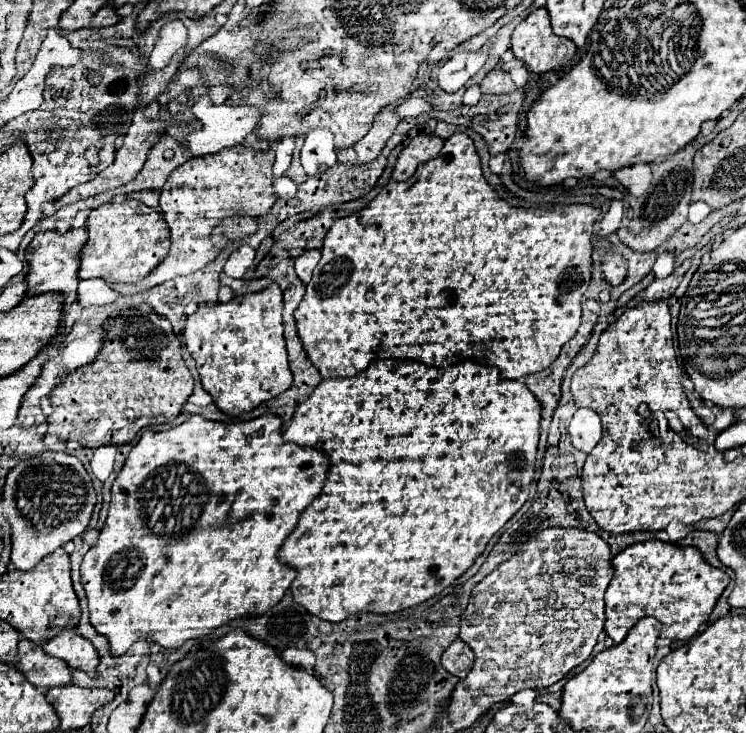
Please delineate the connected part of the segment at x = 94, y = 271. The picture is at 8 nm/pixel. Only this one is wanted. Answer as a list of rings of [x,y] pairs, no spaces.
[[[126,199],[122,203],[104,203],[92,209],[84,227],[88,233],[88,241],[80,251],[80,279],[102,277],[106,283],[136,283],[144,279],[152,269],[156,269],[162,257],[170,251],[170,229],[164,223],[164,215],[136,199]]]

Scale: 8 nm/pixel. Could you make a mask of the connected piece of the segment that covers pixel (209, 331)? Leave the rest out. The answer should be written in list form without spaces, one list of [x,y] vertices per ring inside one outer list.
[[[276,281],[258,293],[232,297],[228,303],[200,305],[192,315],[186,317],[182,339],[186,343],[188,353],[196,361],[202,387],[212,395],[214,403],[224,413],[236,417],[240,413],[252,411],[262,401],[284,393],[292,385],[292,371],[288,369],[288,355],[282,329],[282,289],[276,285]]]

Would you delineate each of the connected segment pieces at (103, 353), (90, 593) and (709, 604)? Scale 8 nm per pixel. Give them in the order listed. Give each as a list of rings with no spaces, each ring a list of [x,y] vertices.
[[[158,313],[138,317],[118,315],[108,319],[102,329],[106,331],[106,337],[98,357],[92,363],[68,373],[50,393],[52,413],[46,417],[48,433],[56,433],[64,441],[76,441],[82,447],[130,443],[142,427],[170,423],[182,411],[192,393],[192,373],[182,359],[182,345],[166,317]]]
[[[264,413],[256,419],[238,421],[238,423],[208,421],[202,415],[190,415],[184,423],[166,431],[146,429],[140,441],[132,447],[120,475],[112,485],[112,501],[110,501],[106,525],[100,531],[98,543],[90,547],[90,551],[84,555],[84,561],[80,567],[82,585],[90,607],[90,623],[100,635],[108,637],[112,655],[124,655],[138,637],[146,637],[168,649],[176,649],[188,639],[212,633],[216,627],[228,623],[230,619],[236,619],[242,615],[262,615],[268,609],[272,609],[284,597],[286,589],[292,585],[296,577],[296,569],[280,561],[280,547],[288,539],[288,535],[296,529],[302,511],[322,493],[322,487],[328,477],[328,469],[330,469],[330,461],[324,451],[320,449],[316,451],[316,449],[308,449],[308,447],[300,447],[296,443],[284,441],[282,421],[274,413],[268,413],[268,415]]]
[[[658,539],[626,547],[612,559],[612,565],[614,577],[606,589],[604,631],[614,643],[620,643],[644,615],[656,617],[662,623],[662,637],[690,639],[708,621],[716,601],[730,581],[722,569],[704,561],[700,549],[680,547]]]

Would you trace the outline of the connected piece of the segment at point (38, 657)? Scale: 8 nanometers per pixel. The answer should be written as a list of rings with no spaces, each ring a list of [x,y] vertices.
[[[28,639],[18,643],[16,667],[36,687],[56,687],[70,683],[68,665],[64,665],[64,661],[54,661],[54,657],[48,657],[40,645]]]

